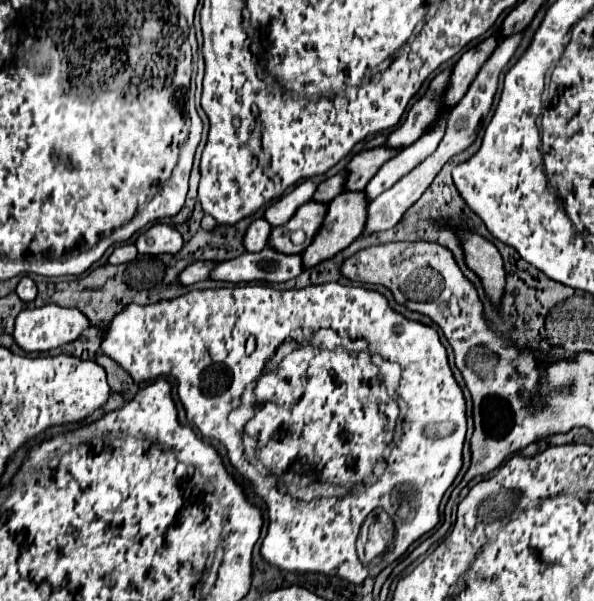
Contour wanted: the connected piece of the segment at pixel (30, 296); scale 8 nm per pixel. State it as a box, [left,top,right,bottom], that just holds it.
[16,277,36,303]

